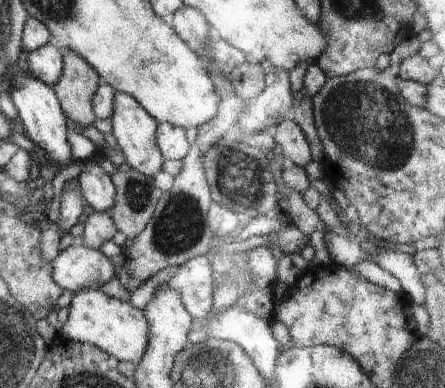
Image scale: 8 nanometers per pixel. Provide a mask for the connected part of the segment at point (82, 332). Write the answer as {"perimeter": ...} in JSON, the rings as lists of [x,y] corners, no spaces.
{"perimeter":[[[84,289],[78,291],[69,305],[68,319],[60,331],[66,338],[93,344],[118,361],[136,365],[148,346],[148,322],[144,311],[130,302],[108,297],[103,291]]]}

